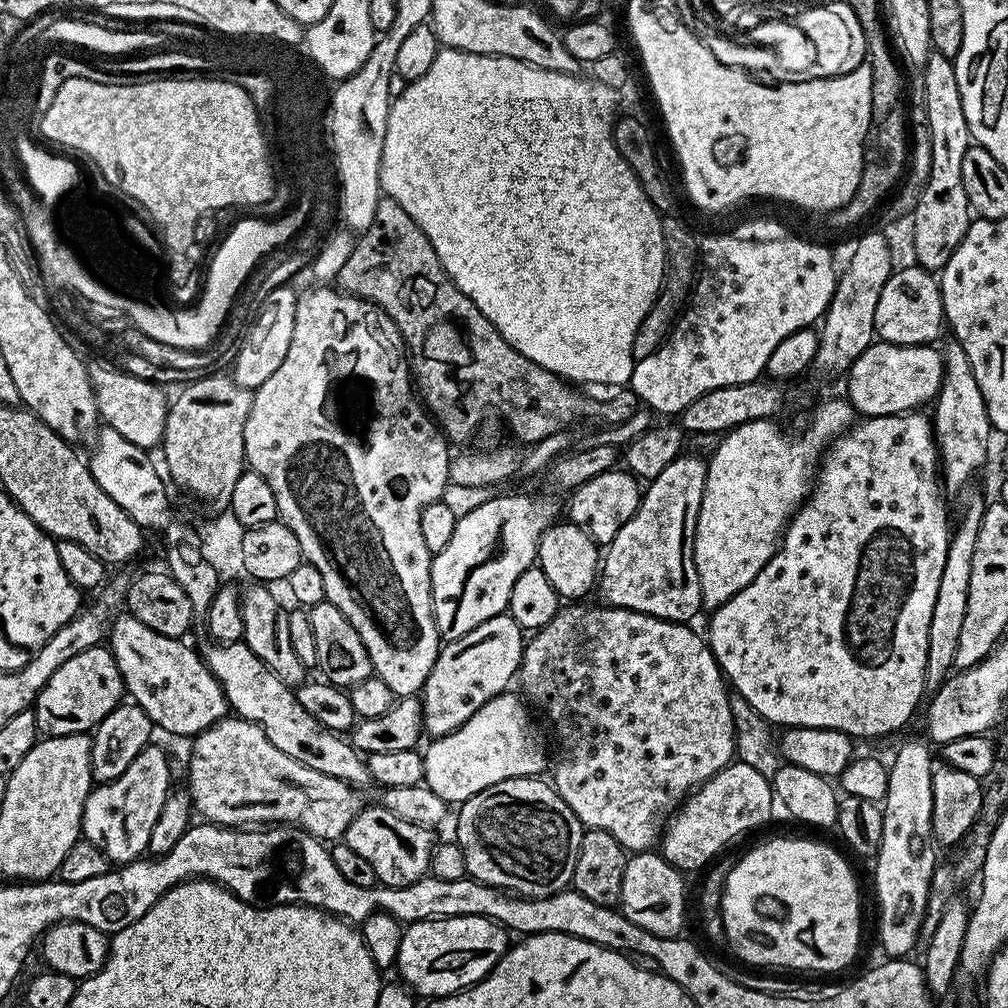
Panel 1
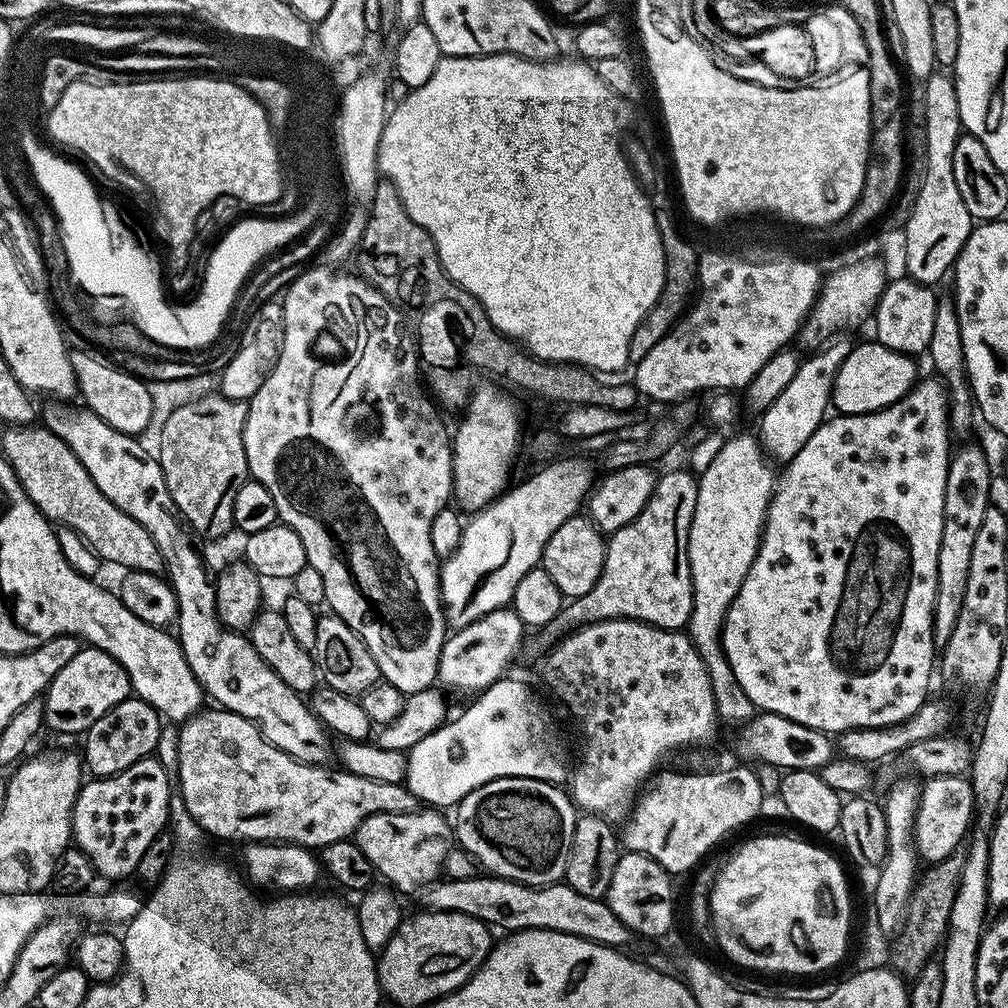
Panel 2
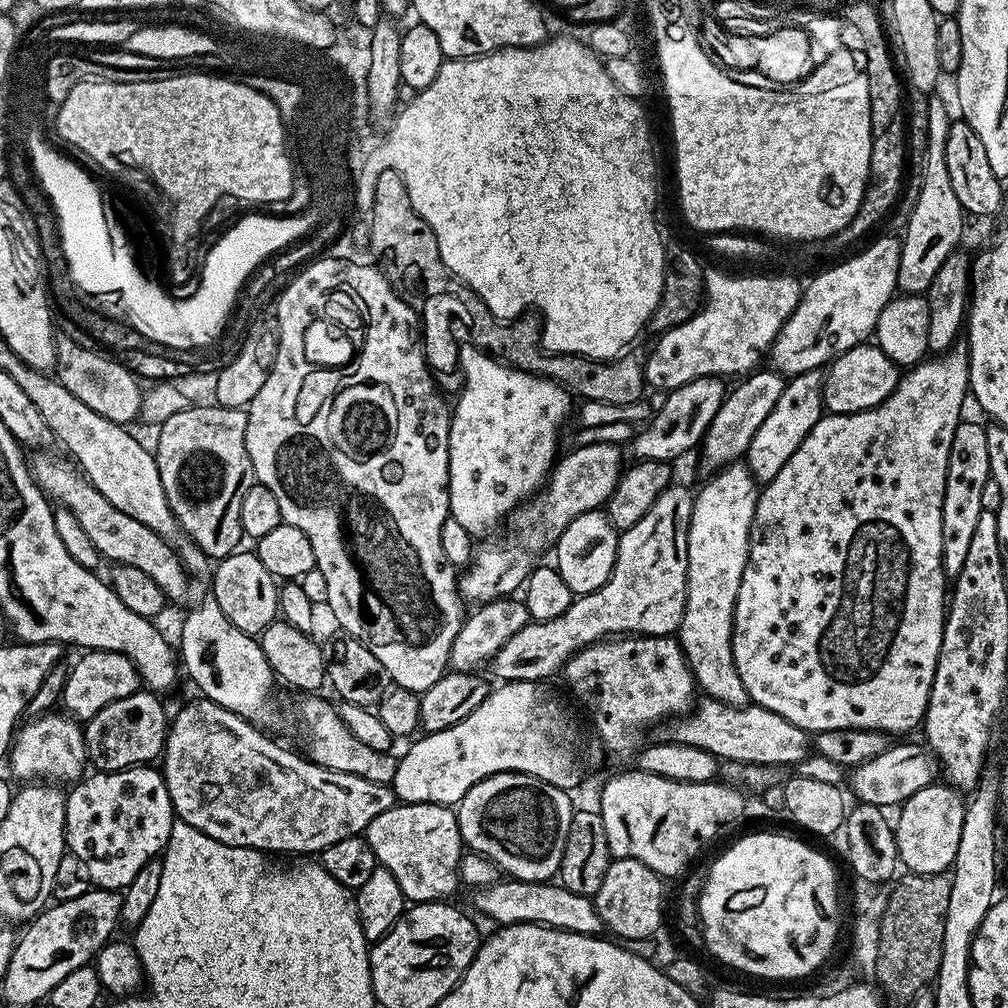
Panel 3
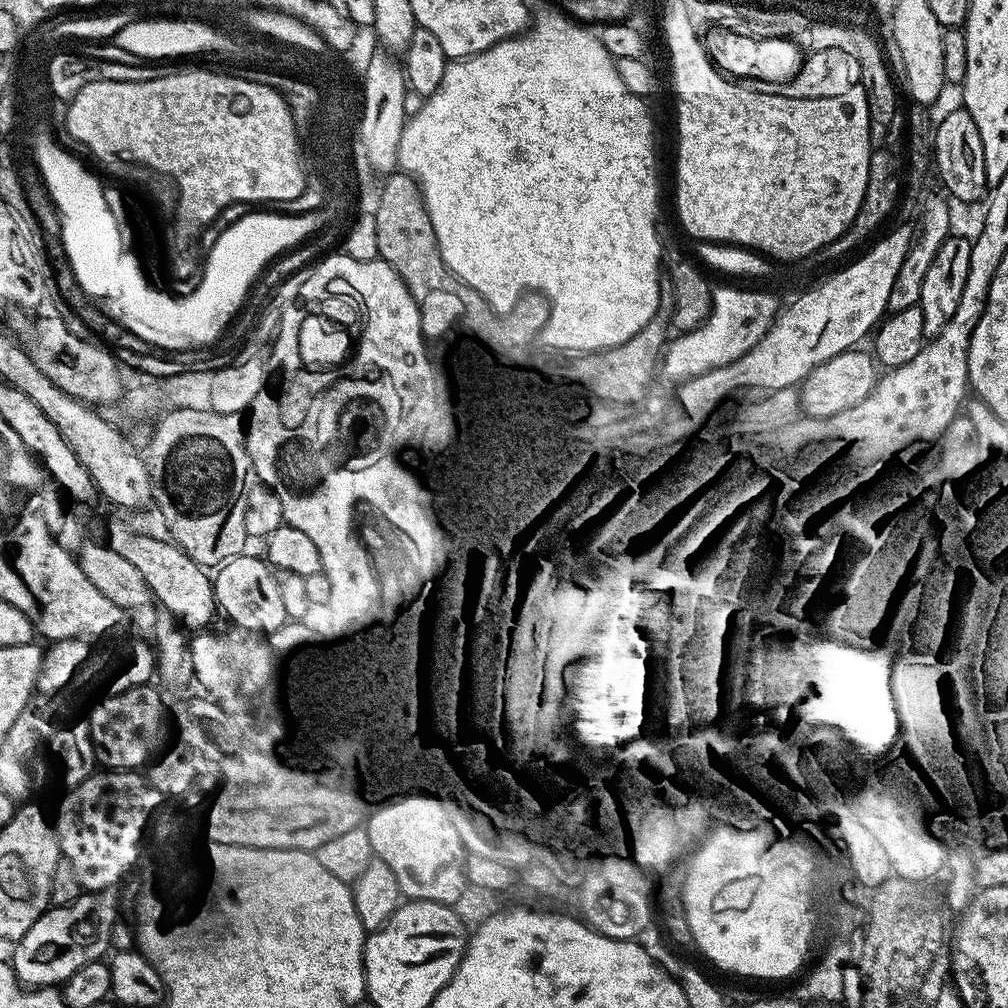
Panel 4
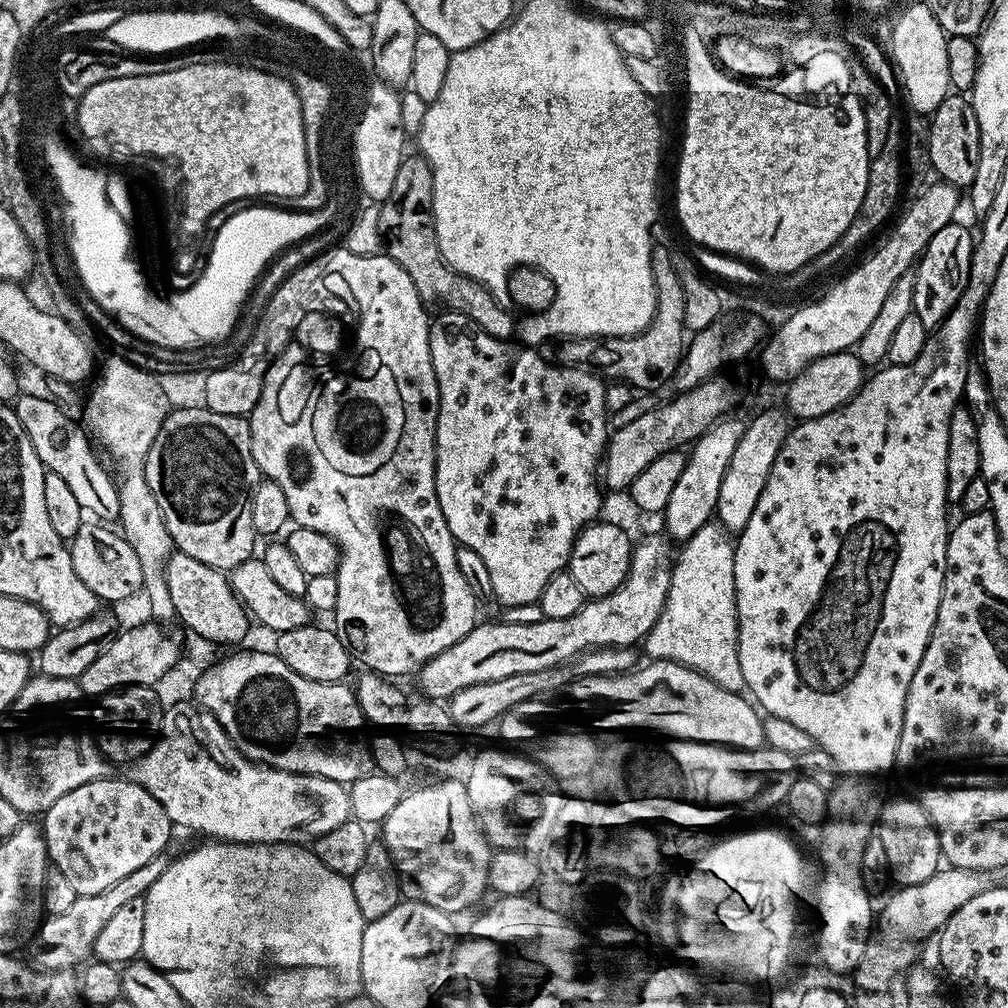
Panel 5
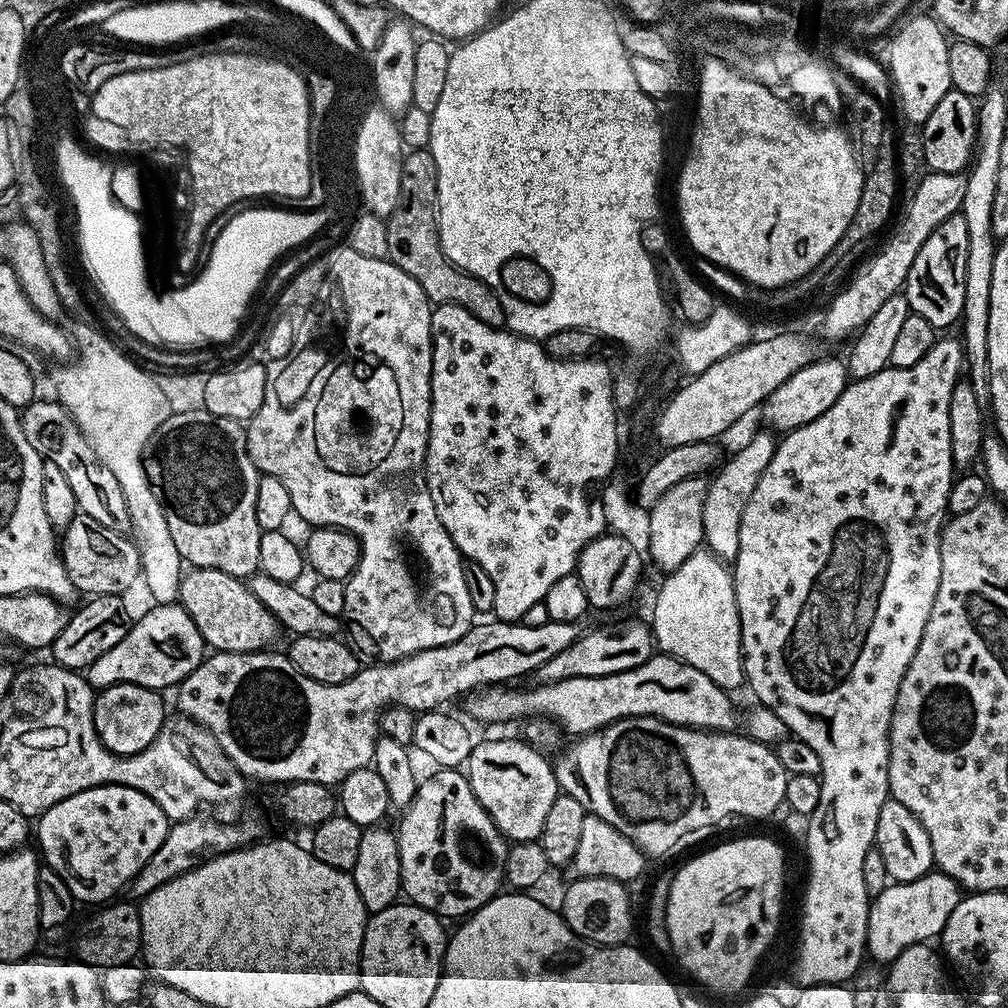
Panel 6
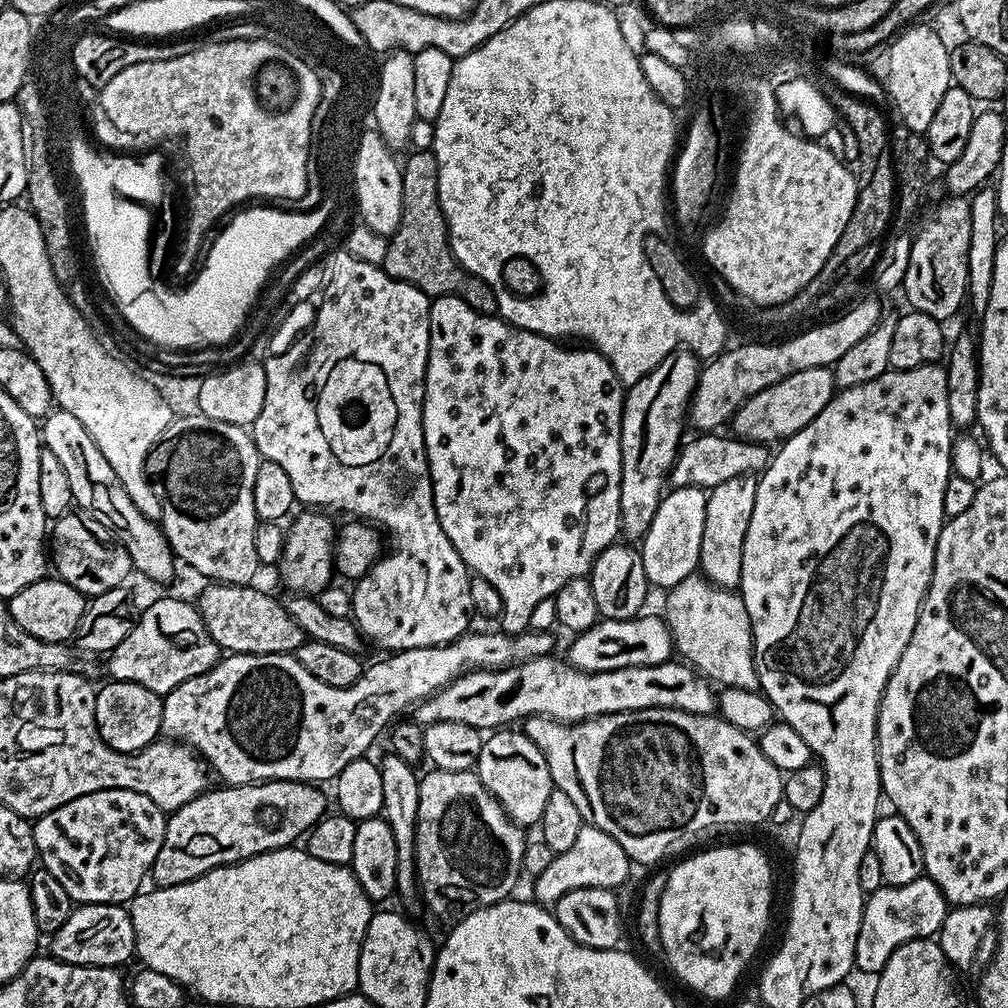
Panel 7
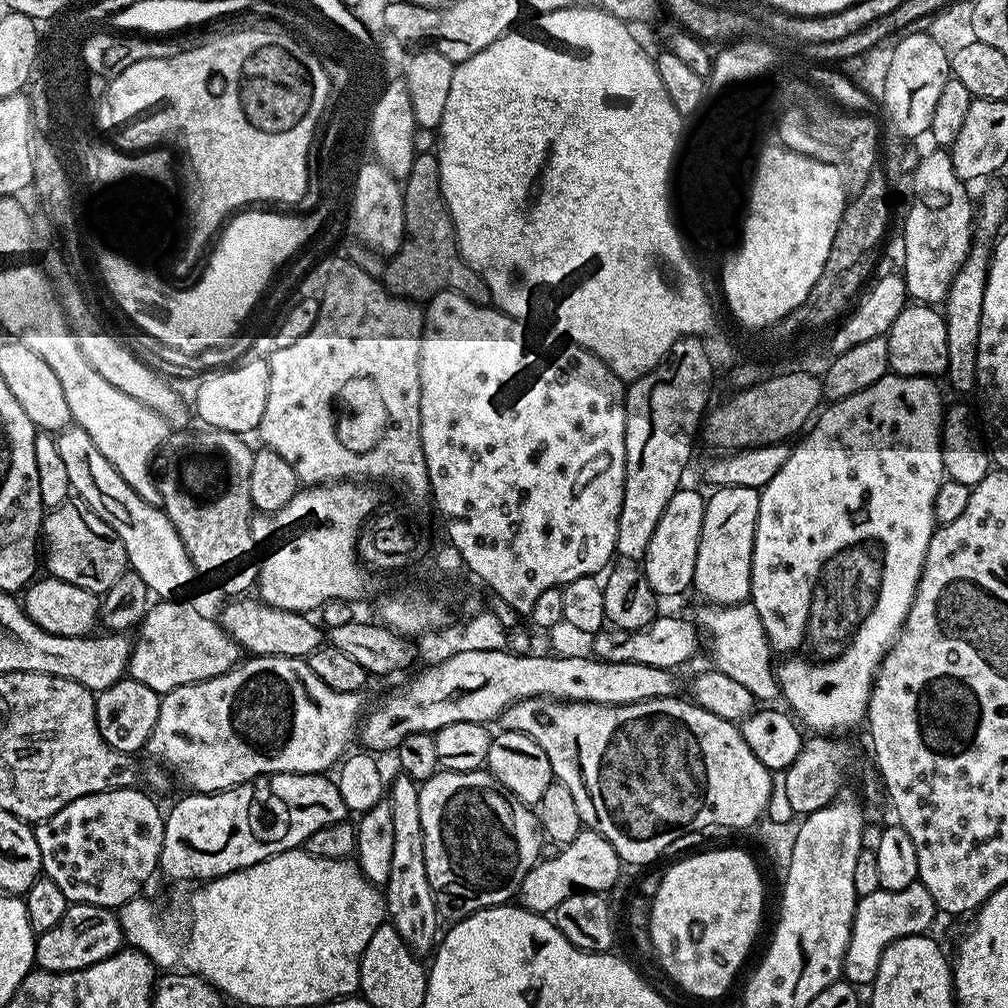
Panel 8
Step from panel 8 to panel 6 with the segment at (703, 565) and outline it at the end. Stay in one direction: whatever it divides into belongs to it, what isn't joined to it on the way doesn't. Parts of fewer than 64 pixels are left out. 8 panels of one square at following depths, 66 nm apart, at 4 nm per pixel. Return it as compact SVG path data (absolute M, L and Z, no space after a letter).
M768 430L763 431L758 433L749 444L742 445L728 462L726 460L708 484L708 493L702 510L703 543L707 551L721 562L735 561L738 554L738 530L744 507L750 494L754 494L754 486L758 486L758 478L762 478L766 466L770 466L770 458L776 453L777 441L772 440L773 433Z

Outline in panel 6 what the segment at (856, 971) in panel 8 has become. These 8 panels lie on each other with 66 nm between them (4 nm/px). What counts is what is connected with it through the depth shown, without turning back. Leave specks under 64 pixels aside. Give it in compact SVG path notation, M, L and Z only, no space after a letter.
M939 870L927 872L922 878L910 882L889 883L882 894L871 897L868 905L868 946L867 955L883 966L915 944L932 942L943 932L954 906L962 899L962 889L955 880Z

